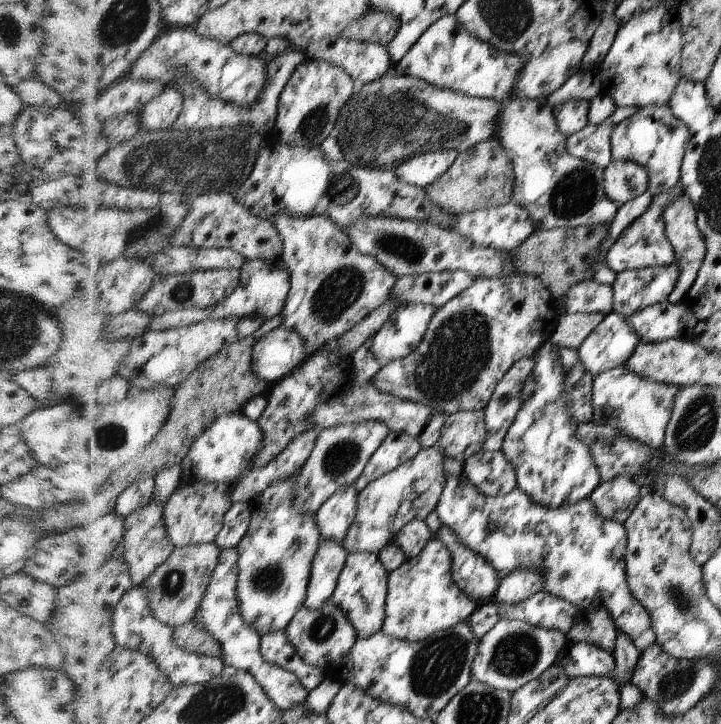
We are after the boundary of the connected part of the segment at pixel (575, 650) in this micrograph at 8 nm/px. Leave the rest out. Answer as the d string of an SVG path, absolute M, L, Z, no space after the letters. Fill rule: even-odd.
M568 640L555 664L560 664L564 674L572 679L579 676L610 678L615 672L613 653L586 642Z

